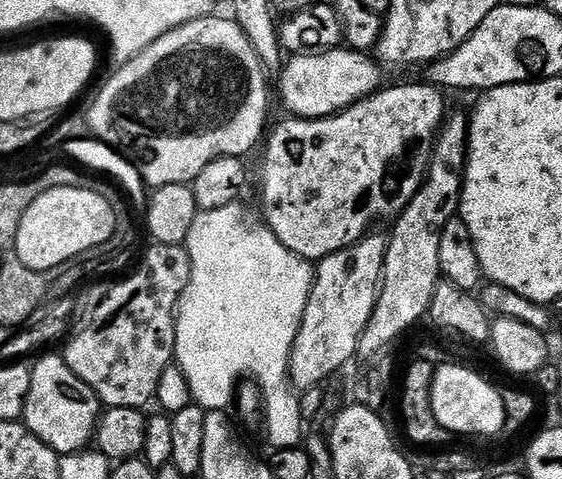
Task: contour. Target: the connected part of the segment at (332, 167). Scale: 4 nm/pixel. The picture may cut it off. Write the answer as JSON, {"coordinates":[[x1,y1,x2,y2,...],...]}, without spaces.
{"coordinates":[[430,83,422,84,380,88,331,117,286,119,275,130,270,130,265,141,267,150,263,153,263,166,259,169,259,197,263,200,266,228,290,253,318,263,362,241,372,232,374,221,390,222,392,218,385,211,385,205,391,205,391,201,397,203,405,193,417,195,425,178,407,169,409,157,419,157,423,161,430,158,433,142,449,113,444,94]]}

